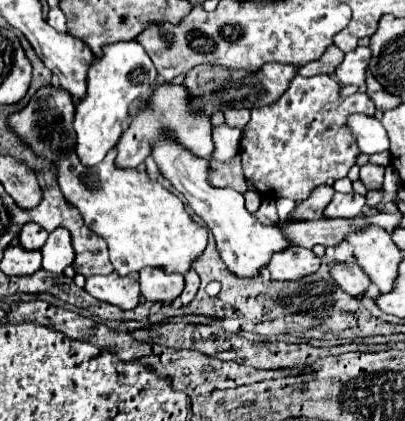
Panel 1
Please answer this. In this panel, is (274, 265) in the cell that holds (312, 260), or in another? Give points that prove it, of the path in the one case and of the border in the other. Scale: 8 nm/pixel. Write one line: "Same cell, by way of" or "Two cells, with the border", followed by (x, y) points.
Same cell, by way of (293, 262)

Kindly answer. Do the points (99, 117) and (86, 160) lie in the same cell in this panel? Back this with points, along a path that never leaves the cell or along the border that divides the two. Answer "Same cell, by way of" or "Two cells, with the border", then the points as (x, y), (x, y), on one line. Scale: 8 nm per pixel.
Same cell, by way of (91, 155)

